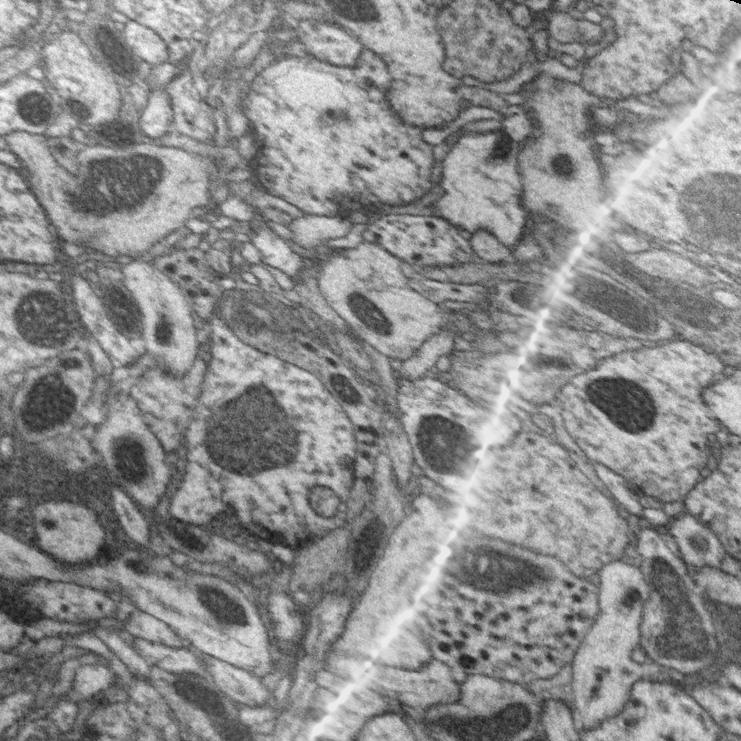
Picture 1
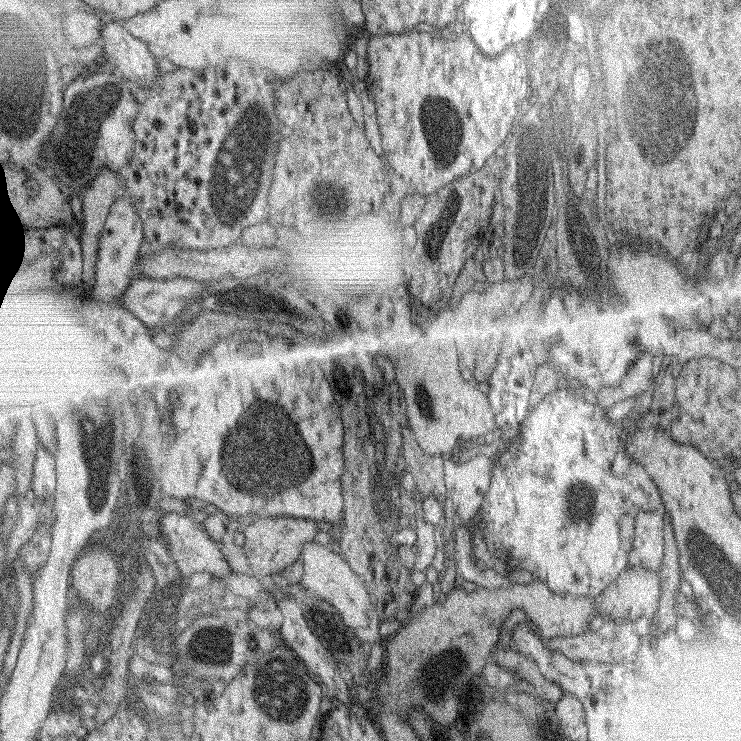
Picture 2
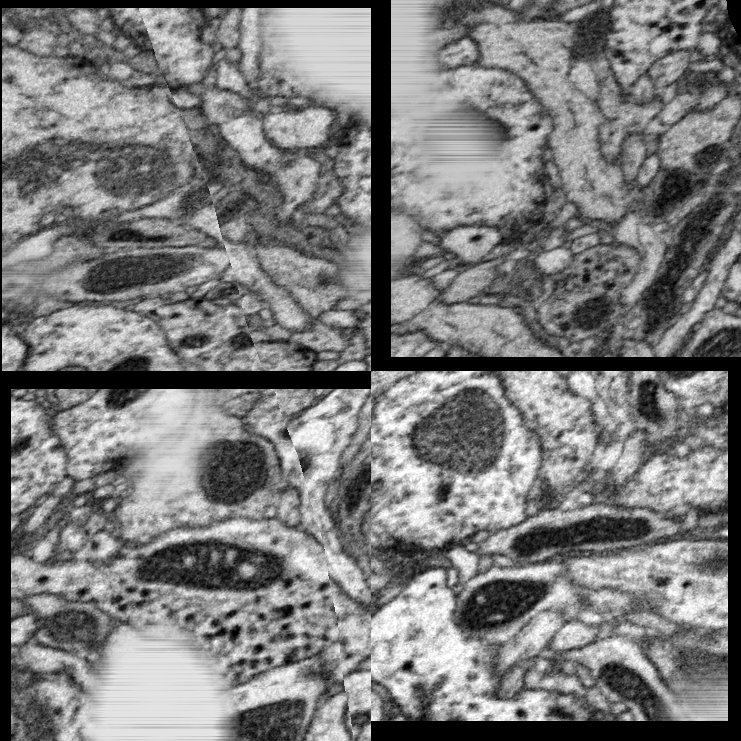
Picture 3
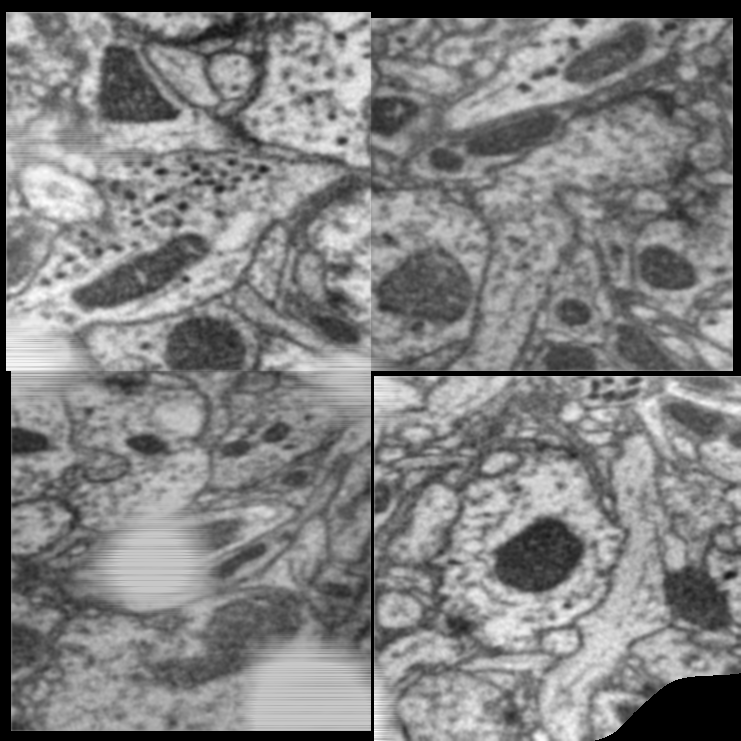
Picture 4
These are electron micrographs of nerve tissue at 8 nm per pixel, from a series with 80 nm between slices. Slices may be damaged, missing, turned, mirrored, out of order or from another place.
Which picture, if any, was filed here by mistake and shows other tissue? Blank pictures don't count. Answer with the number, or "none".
none

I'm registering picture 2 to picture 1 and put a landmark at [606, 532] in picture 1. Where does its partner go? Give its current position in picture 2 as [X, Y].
[319, 89]

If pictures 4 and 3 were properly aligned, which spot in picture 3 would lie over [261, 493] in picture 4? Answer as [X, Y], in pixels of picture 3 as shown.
[202, 290]

